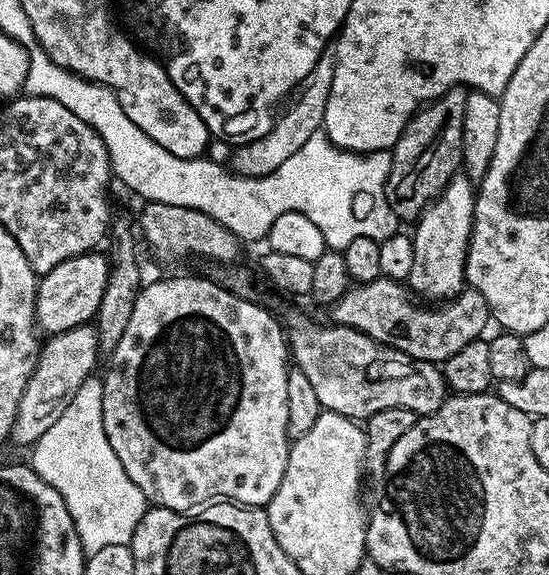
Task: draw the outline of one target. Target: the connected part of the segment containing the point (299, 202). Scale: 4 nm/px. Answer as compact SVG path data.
M33 46L28 49L29 72L26 74L24 91L30 96L46 96L71 110L75 118L83 118L87 126L91 126L103 138L103 146L107 146L109 155L109 167L112 175L117 176L134 192L137 196L142 196L142 201L167 202L171 206L187 206L191 210L199 210L215 222L219 222L227 230L231 230L237 235L237 239L242 242L248 240L264 241L268 237L272 223L281 214L287 211L297 211L311 218L325 239L326 249L344 250L355 242L355 238L371 238L378 242L386 240L392 236L395 228L389 223L395 220L391 206L385 197L385 183L391 170L392 155L388 151L383 152L351 152L342 150L338 144L334 144L324 131L318 130L311 134L307 142L279 170L275 170L266 176L239 176L220 168L215 161L210 158L198 158L195 160L184 160L175 158L171 150L163 150L159 142L147 138L127 114L123 114L123 106L119 106L119 98L109 88L102 84L96 84L94 80L85 80L82 76L74 76L65 68L60 68L40 46Z

